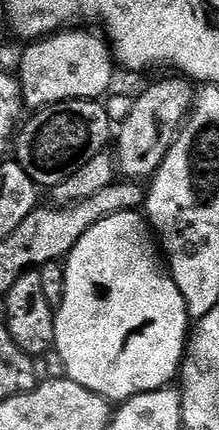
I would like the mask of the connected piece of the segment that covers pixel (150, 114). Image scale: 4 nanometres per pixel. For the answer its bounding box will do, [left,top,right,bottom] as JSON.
[113,75,196,179]

